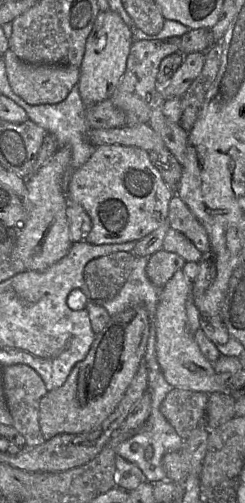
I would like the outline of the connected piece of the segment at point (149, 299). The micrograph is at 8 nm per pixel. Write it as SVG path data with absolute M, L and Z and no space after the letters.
M148 256L135 257L134 267L117 294L111 300L95 299L111 317L135 305L143 305L153 317L161 288L155 286L146 274L148 261Z

